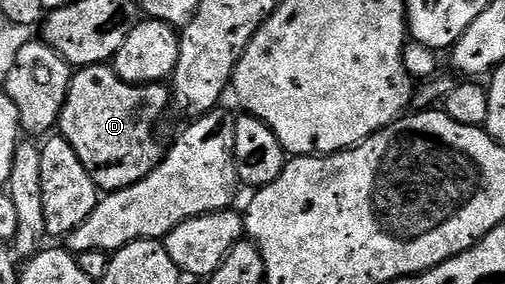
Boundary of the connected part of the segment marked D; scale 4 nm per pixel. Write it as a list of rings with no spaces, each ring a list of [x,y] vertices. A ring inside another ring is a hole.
[[[91,64],[89,68],[81,68],[73,75],[72,85],[68,88],[68,97],[58,121],[59,135],[64,137],[70,146],[74,146],[74,154],[86,166],[90,178],[101,193],[117,192],[123,188],[134,186],[142,178],[146,178],[155,170],[162,159],[162,147],[156,137],[156,123],[170,108],[170,88],[167,83],[127,84],[118,78],[115,67],[108,64]]]

